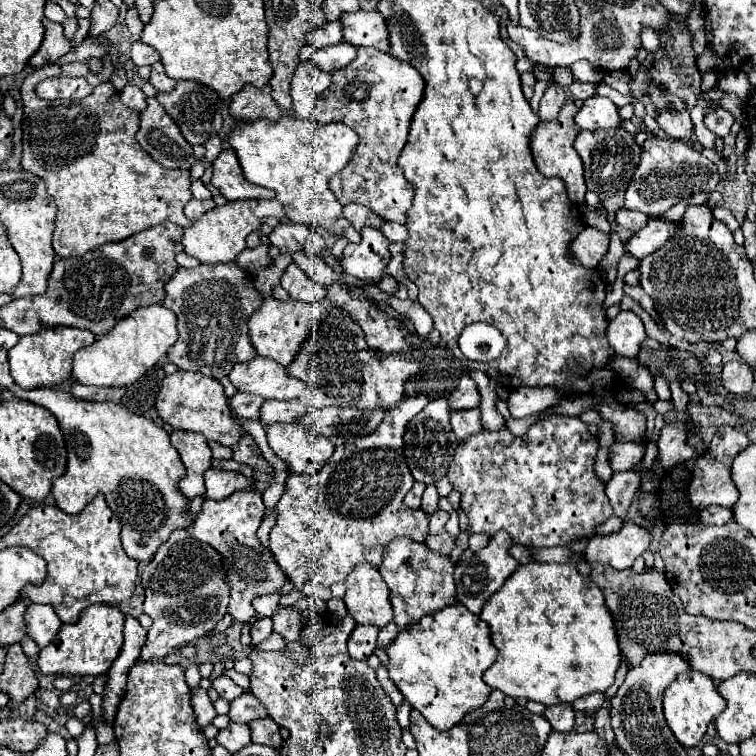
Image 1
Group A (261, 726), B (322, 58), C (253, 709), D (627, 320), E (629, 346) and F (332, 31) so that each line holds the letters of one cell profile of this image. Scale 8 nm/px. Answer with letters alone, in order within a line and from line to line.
A
B
C
D E
F

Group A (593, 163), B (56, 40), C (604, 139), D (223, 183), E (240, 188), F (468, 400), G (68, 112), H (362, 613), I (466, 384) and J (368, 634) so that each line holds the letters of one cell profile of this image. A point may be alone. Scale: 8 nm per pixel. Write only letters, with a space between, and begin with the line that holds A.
A C
B
D E
F I
G
H
J

